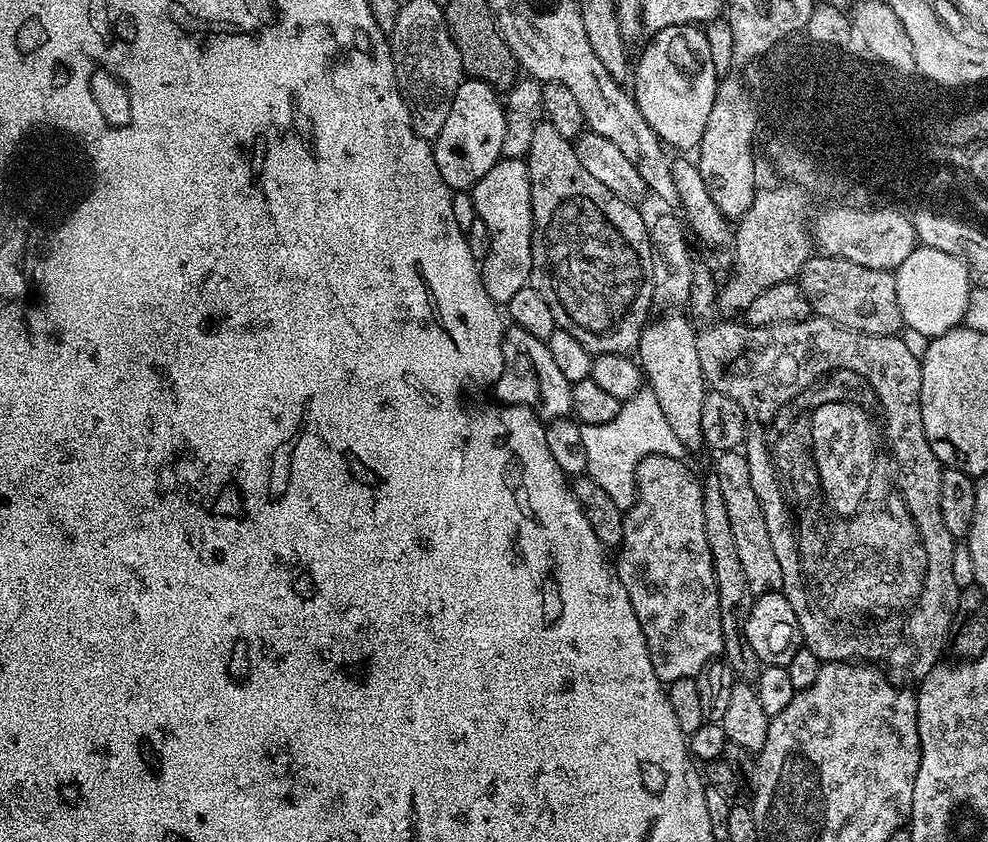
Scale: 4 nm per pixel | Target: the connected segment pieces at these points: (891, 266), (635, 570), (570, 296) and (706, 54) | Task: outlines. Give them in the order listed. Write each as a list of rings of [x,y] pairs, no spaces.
[[[840,206],[822,211],[812,222],[815,247],[826,256],[846,258],[871,269],[893,271],[916,247],[912,225],[885,209],[871,206],[865,209]]]
[[[647,456],[636,471],[636,501],[624,515],[622,540],[618,547],[620,557],[615,557],[616,572],[620,575],[622,586],[626,586],[626,594],[630,594],[630,606],[634,606],[634,614],[638,618],[638,626],[642,626],[642,634],[646,638],[646,650],[650,650],[650,666],[654,666],[654,674],[660,683],[667,686],[682,678],[695,678],[713,663],[724,651],[722,638],[722,622],[718,610],[718,586],[714,578],[714,562],[710,554],[710,546],[706,542],[706,522],[702,522],[702,498],[704,490],[701,481],[684,465],[683,459],[675,460],[669,456]]]
[[[541,122],[534,130],[534,139],[530,142],[526,163],[530,170],[530,198],[532,199],[532,217],[536,227],[532,232],[532,279],[530,286],[534,290],[538,290],[538,294],[542,294],[542,298],[546,298],[546,306],[550,306],[550,314],[554,314],[556,327],[574,334],[574,338],[578,338],[578,342],[582,342],[582,346],[586,346],[588,352],[593,354],[597,352],[602,354],[635,353],[640,346],[642,330],[650,320],[648,307],[653,307],[654,304],[652,299],[652,247],[648,237],[649,225],[646,220],[644,224],[643,218],[640,217],[639,211],[641,209],[635,204],[622,202],[622,198],[618,198],[618,194],[610,194],[610,190],[606,186],[602,186],[602,182],[598,182],[598,178],[593,178],[582,167],[582,162],[578,162],[578,154],[573,141],[562,138],[562,134],[558,134],[558,130],[553,124]]]
[[[679,24],[655,33],[640,61],[637,64],[635,61],[634,80],[635,76],[634,99],[654,134],[658,134],[669,149],[695,149],[702,130],[706,130],[706,118],[710,118],[718,83],[705,29],[694,24]]]

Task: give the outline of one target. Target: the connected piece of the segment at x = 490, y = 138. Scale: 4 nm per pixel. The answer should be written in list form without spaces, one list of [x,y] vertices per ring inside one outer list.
[[[466,78],[454,94],[450,115],[434,141],[438,170],[453,190],[468,190],[477,184],[502,159],[502,135],[505,133],[504,105],[501,93],[486,82]]]

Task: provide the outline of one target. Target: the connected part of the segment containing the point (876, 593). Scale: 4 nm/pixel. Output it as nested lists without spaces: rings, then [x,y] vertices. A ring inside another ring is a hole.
[[[819,318],[799,320],[793,324],[775,324],[774,326],[766,326],[765,328],[751,328],[746,322],[739,323],[735,324],[732,320],[720,320],[717,324],[706,325],[704,329],[701,327],[696,333],[698,362],[702,362],[702,374],[704,375],[707,387],[711,391],[726,394],[726,398],[734,398],[734,402],[738,402],[738,406],[742,406],[744,430],[746,433],[742,451],[748,458],[750,483],[754,486],[754,494],[758,494],[758,502],[762,506],[762,514],[766,518],[766,530],[770,530],[770,546],[774,546],[774,554],[777,556],[778,562],[782,565],[782,582],[784,583],[782,591],[798,618],[803,647],[809,648],[821,662],[846,660],[849,662],[875,662],[880,666],[889,664],[886,672],[893,681],[912,682],[908,680],[913,680],[913,682],[919,682],[923,680],[926,674],[930,674],[932,668],[935,668],[937,664],[941,663],[943,656],[940,655],[946,652],[948,648],[948,635],[954,622],[954,610],[958,610],[958,602],[960,601],[962,590],[955,585],[953,577],[954,537],[950,534],[950,530],[946,530],[946,522],[942,522],[942,510],[938,506],[938,486],[940,485],[942,465],[940,459],[934,454],[934,450],[930,450],[930,442],[926,438],[924,427],[922,426],[922,406],[920,405],[920,391],[922,390],[921,357],[917,353],[915,356],[912,353],[911,346],[906,341],[900,340],[901,337],[899,335],[871,336],[870,334],[853,332],[851,328],[841,328],[839,324]]]

